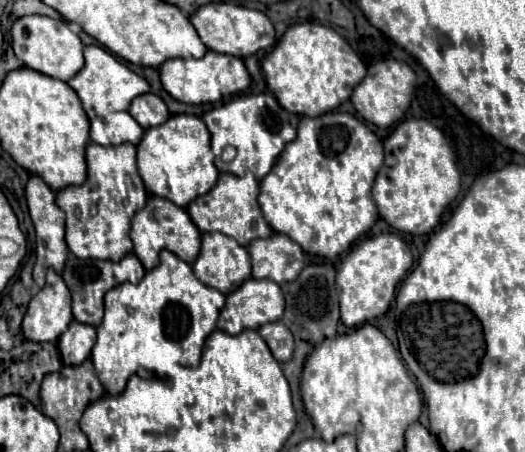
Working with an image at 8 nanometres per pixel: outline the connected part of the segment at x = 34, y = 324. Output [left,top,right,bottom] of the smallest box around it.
[23,269,73,341]

